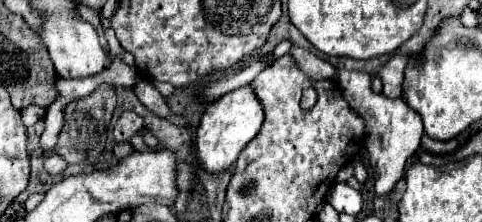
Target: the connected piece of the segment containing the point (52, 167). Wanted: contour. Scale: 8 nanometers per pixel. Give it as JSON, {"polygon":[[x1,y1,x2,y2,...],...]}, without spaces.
{"polygon":[[58,155,46,157,46,159,44,159,44,165,46,165,46,171,48,171,50,175,60,175,60,173,66,169,66,161,64,161,62,157,58,157]]}

